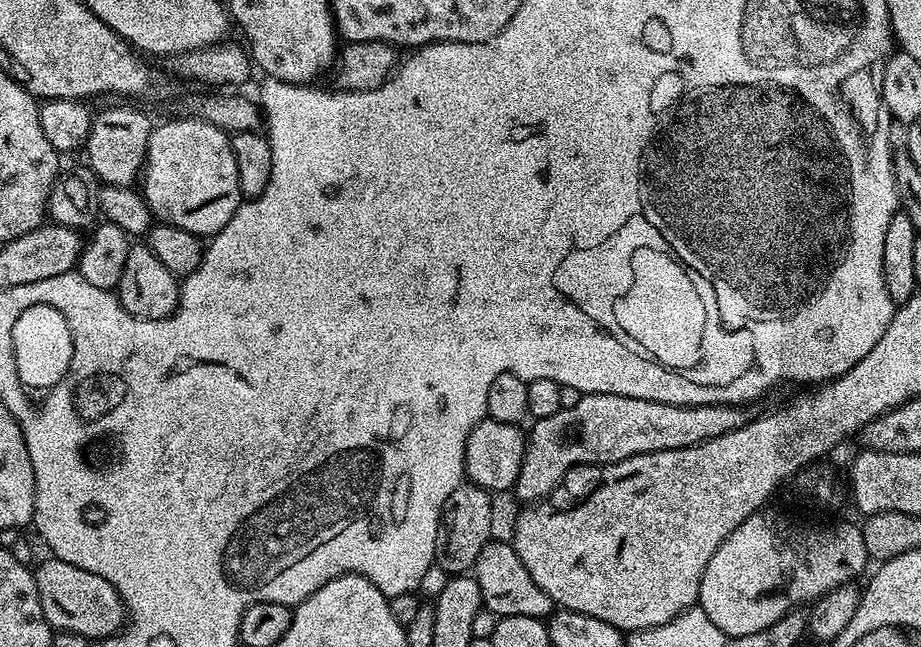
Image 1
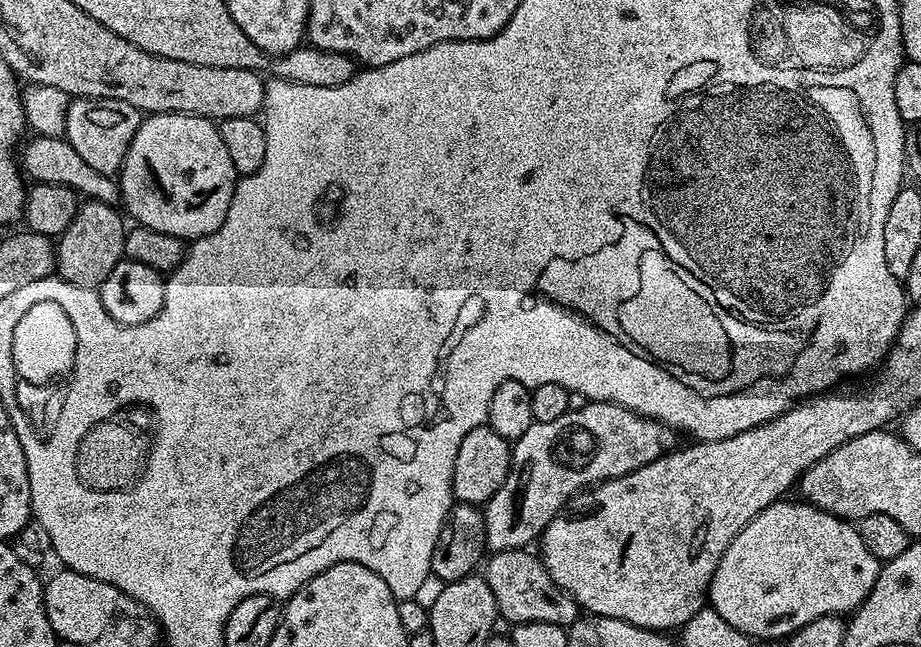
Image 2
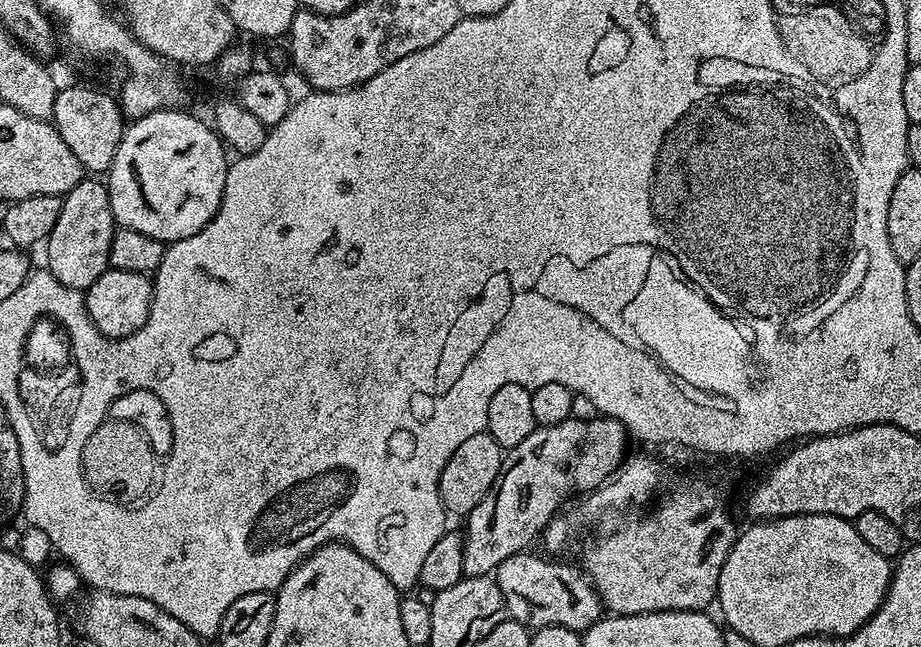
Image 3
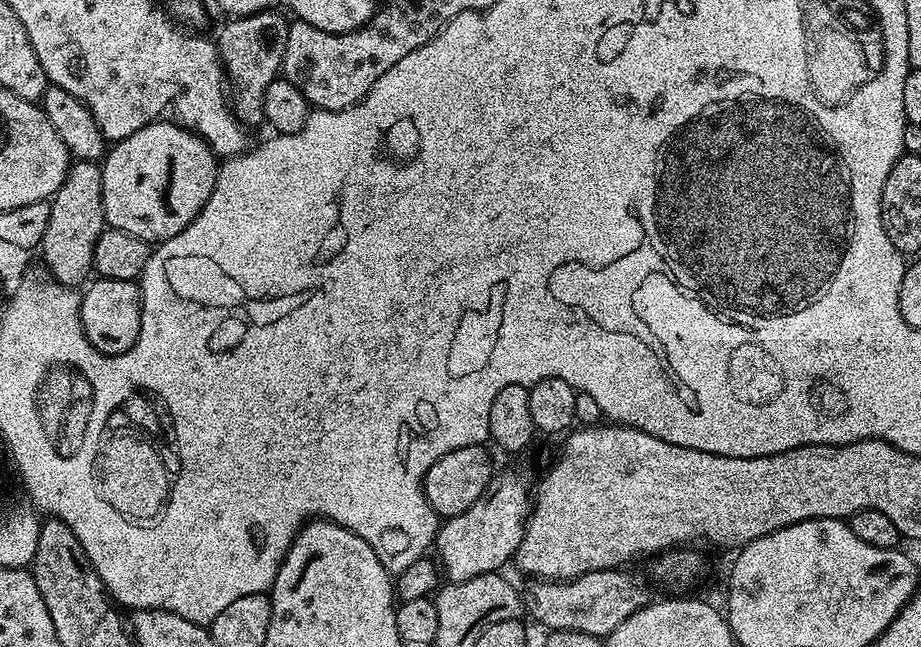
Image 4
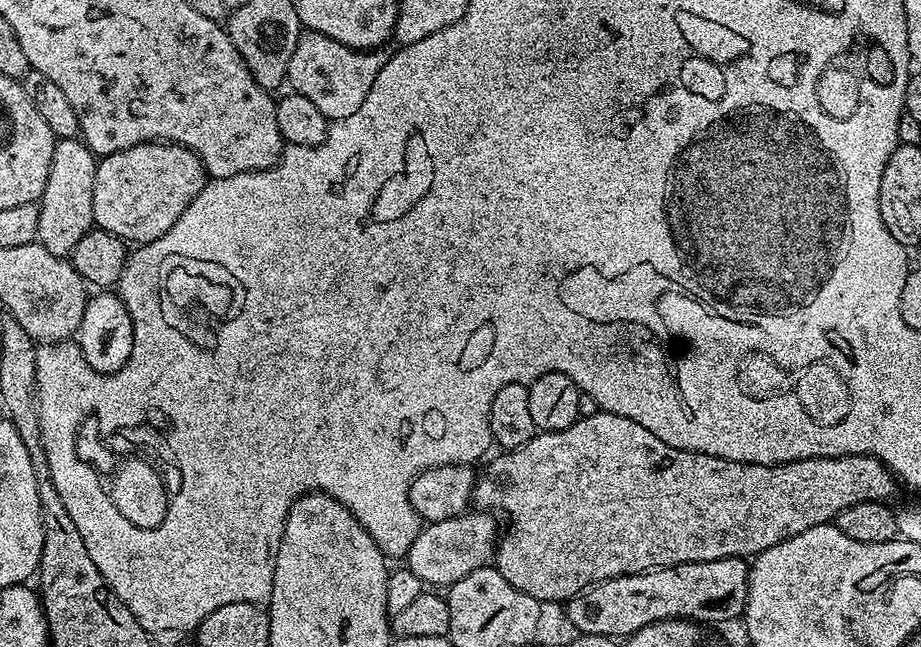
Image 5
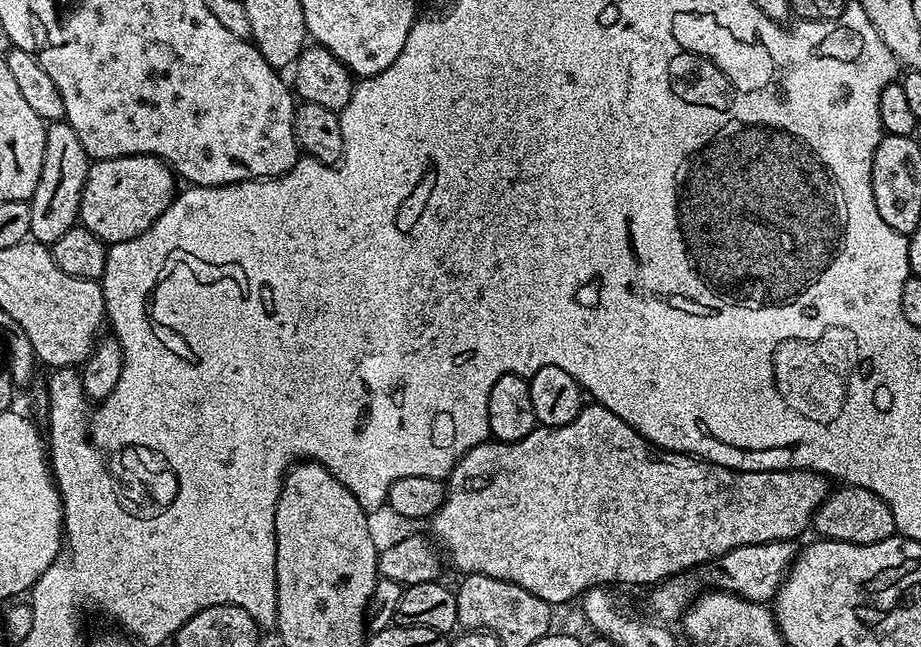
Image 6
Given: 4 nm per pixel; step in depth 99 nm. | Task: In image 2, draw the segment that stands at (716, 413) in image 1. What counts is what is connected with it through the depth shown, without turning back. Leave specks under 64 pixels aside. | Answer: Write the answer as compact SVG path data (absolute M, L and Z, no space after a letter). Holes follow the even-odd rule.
M598 400L581 405L581 408L573 407L562 414L562 418L557 418L555 422L533 422L530 430L526 430L526 434L511 445L512 461L506 482L502 482L498 494L494 494L494 498L490 498L482 508L489 553L527 549L528 543L537 541L549 522L565 511L573 498L597 484L603 484L605 480L630 474L677 447L677 433L673 429L657 420L639 416L621 404L607 404Z

